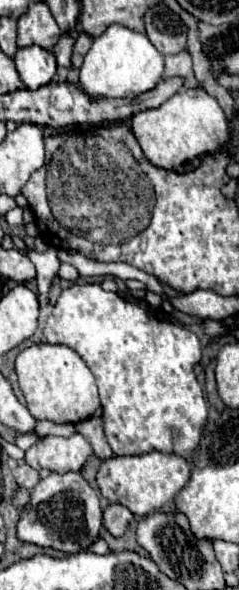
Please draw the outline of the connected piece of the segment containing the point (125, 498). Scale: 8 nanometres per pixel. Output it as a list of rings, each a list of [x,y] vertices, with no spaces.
[[[159,451],[133,455],[133,457],[109,457],[97,469],[97,485],[101,495],[109,503],[125,505],[133,515],[149,515],[175,499],[175,495],[187,485],[191,477],[191,465],[177,455],[163,455]]]

